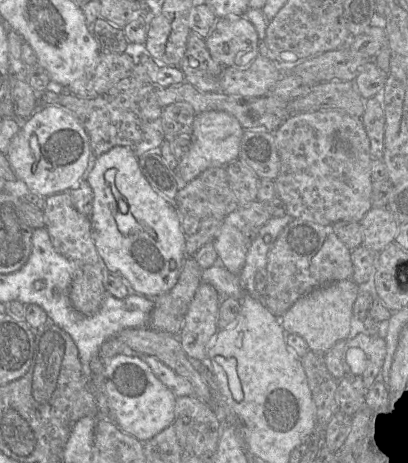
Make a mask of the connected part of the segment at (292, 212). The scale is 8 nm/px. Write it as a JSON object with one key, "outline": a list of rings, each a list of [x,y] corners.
{"outline":[[[339,110],[304,112],[290,116],[274,132],[280,159],[280,171],[274,179],[277,197],[283,202],[286,214],[322,226],[339,221],[361,222],[372,208],[370,142],[360,118]]]}

